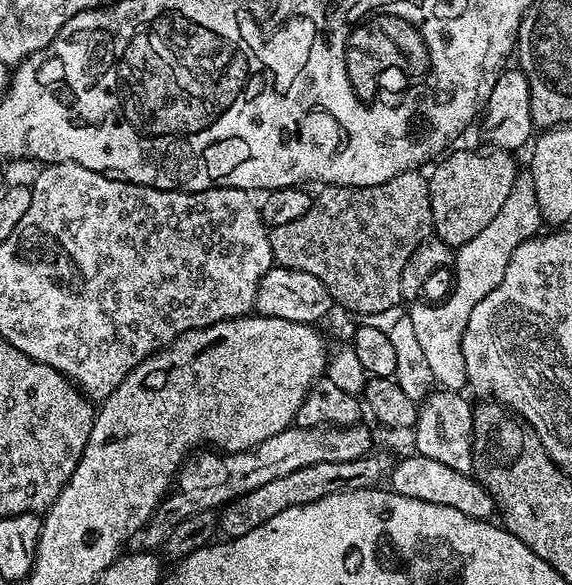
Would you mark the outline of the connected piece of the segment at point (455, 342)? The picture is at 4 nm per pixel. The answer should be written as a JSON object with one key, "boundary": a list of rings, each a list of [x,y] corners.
{"boundary":[[[518,177],[511,185],[507,201],[503,201],[499,213],[491,217],[487,229],[482,229],[477,236],[471,237],[471,241],[456,248],[451,268],[453,292],[445,299],[445,311],[441,307],[424,307],[426,304],[421,301],[408,308],[407,315],[415,328],[416,340],[423,349],[427,369],[433,374],[433,383],[438,388],[460,392],[461,386],[466,386],[461,338],[467,317],[471,317],[471,309],[479,305],[479,301],[483,301],[483,297],[491,293],[495,285],[499,285],[513,250],[524,239],[530,238],[536,232],[533,231],[536,227],[541,226],[541,214],[535,201],[533,181],[528,177]]]}

